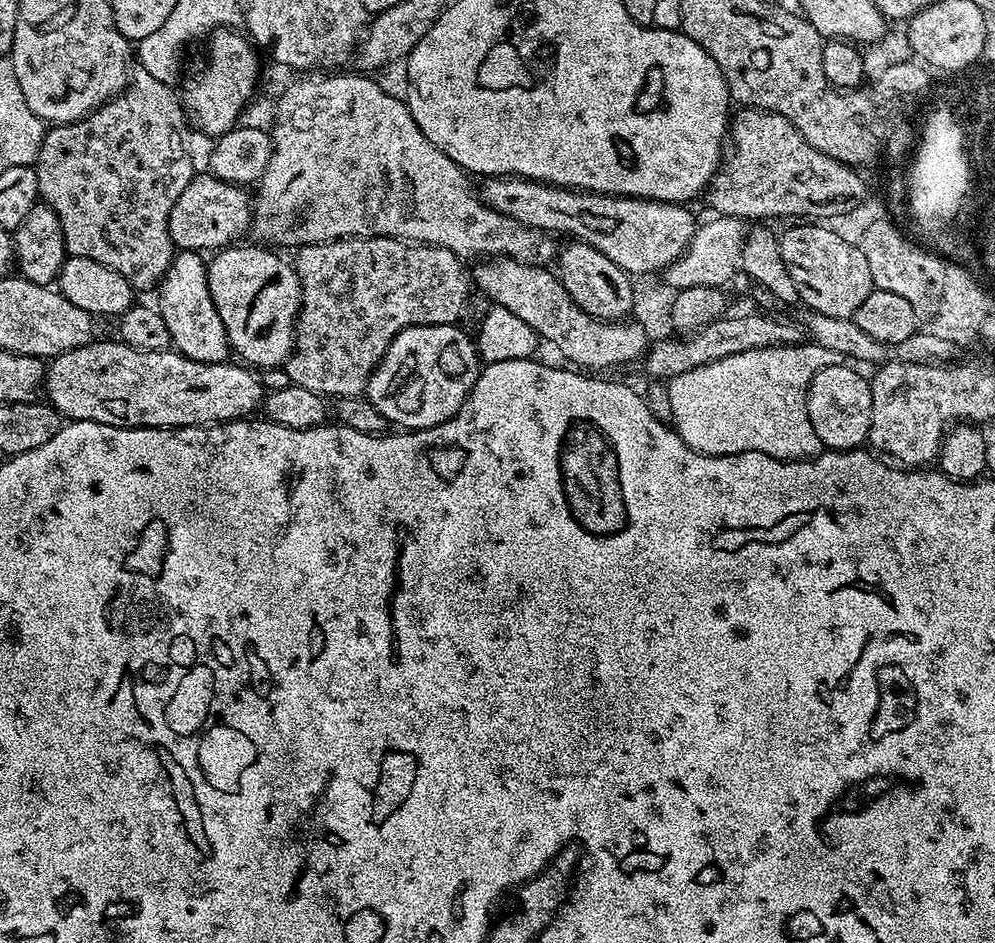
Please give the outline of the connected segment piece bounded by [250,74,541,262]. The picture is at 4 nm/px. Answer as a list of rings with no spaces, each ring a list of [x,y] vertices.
[[[351,74],[352,76],[324,76],[321,80],[296,80],[284,93],[280,96],[280,101],[276,104],[276,120],[277,124],[270,128],[270,135],[274,141],[274,151],[270,158],[270,166],[266,170],[266,174],[262,174],[259,184],[254,188],[254,215],[252,217],[252,226],[250,229],[251,235],[256,235],[257,241],[263,242],[268,246],[280,246],[276,244],[296,244],[295,246],[303,246],[305,244],[325,244],[331,240],[347,240],[349,236],[394,236],[398,240],[407,240],[418,244],[437,244],[440,248],[450,250],[461,260],[465,262],[475,261],[477,258],[511,258],[517,262],[532,262],[535,261],[535,256],[540,252],[541,237],[537,235],[533,229],[528,228],[524,224],[520,224],[514,218],[503,216],[500,212],[496,212],[491,206],[485,204],[481,193],[471,184],[473,181],[470,179],[469,173],[465,172],[463,168],[459,168],[449,156],[442,154],[442,150],[438,146],[434,146],[434,142],[430,142],[430,138],[426,138],[426,134],[422,134],[422,130],[418,126],[418,122],[414,122],[414,118],[410,114],[407,103],[403,99],[400,100],[396,96],[391,96],[384,88],[379,88],[375,84],[373,77],[368,74]]]

